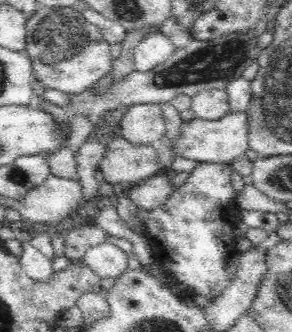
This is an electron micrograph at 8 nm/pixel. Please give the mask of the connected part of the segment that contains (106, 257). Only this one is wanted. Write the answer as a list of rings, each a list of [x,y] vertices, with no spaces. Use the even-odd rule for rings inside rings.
[[[112,242],[102,243],[90,248],[81,259],[101,279],[116,279],[128,271],[128,254]]]

